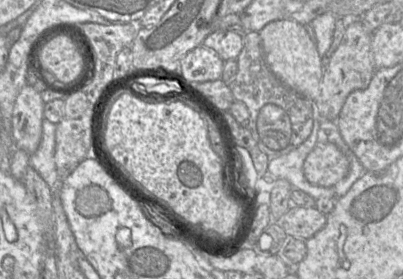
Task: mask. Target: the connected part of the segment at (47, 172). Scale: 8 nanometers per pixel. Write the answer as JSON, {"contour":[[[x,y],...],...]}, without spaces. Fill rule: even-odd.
{"contour":[[[47,119],[42,122],[42,138],[37,150],[29,156],[32,166],[52,190],[59,191],[59,174],[54,160],[56,124]]]}

